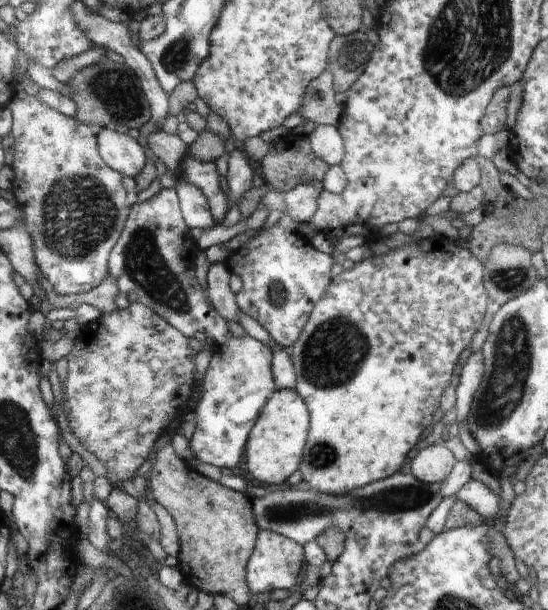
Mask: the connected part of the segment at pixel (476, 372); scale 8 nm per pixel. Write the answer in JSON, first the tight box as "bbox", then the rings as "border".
{"bbox":[456,352,484,423],"border":[[[481,352],[473,353],[467,360],[467,364],[463,366],[461,372],[461,380],[456,386],[456,404],[457,421],[465,423],[467,421],[471,402],[473,401],[475,392],[478,392],[484,374],[484,359]]]}

